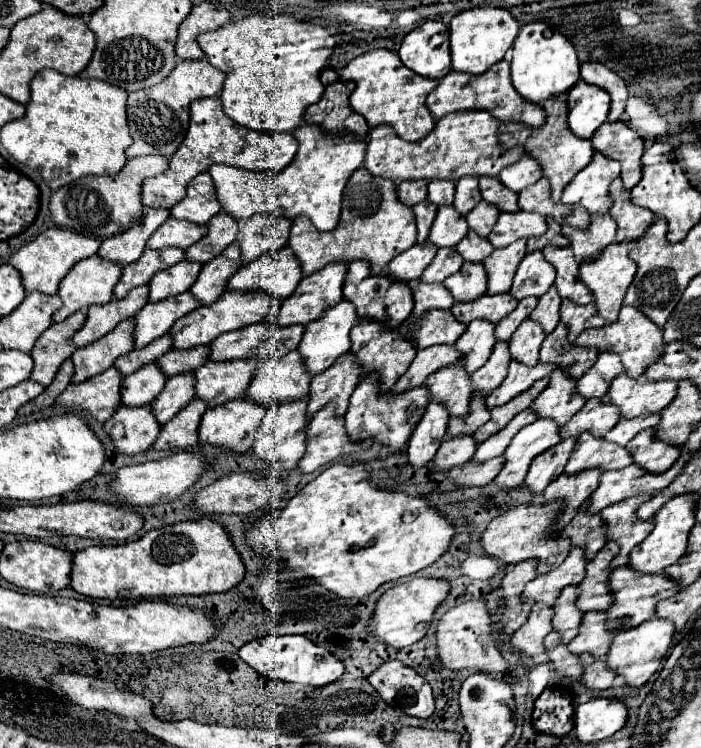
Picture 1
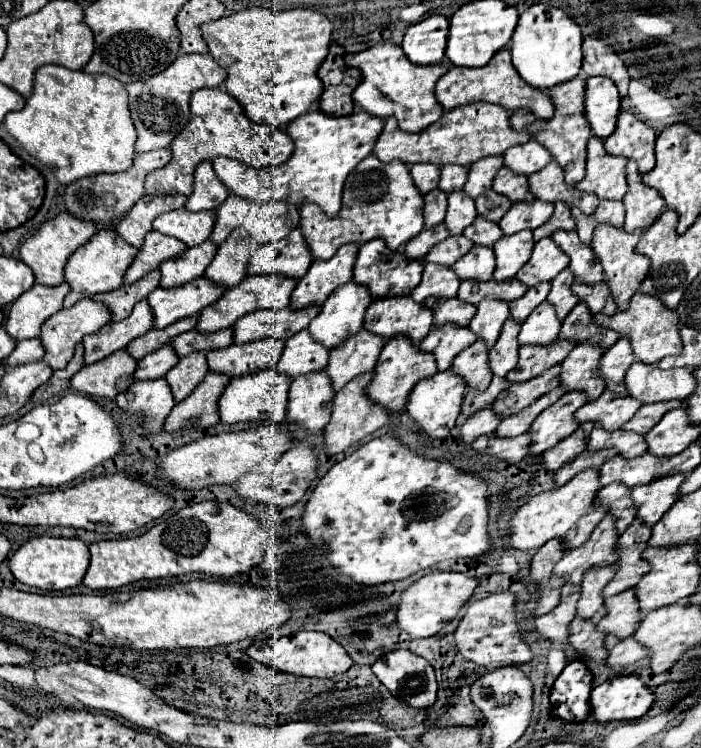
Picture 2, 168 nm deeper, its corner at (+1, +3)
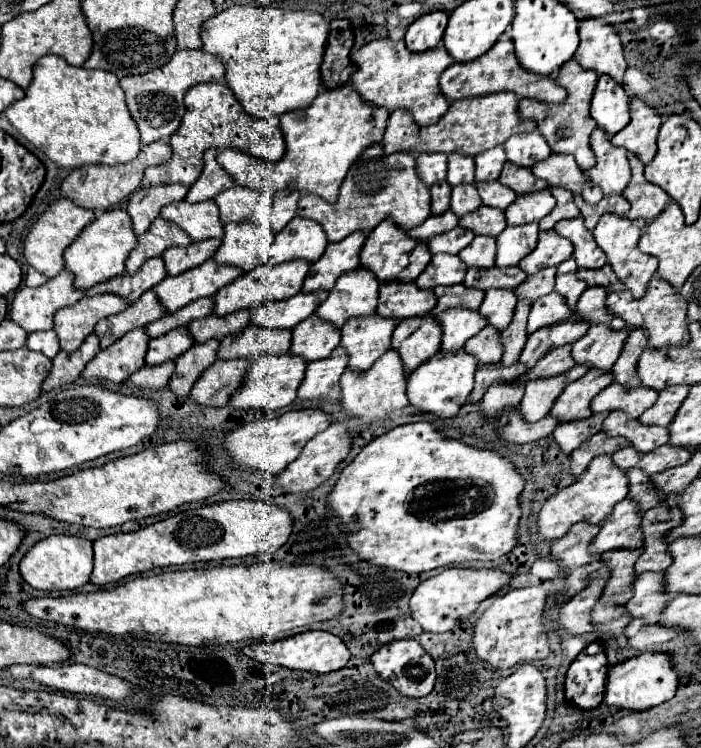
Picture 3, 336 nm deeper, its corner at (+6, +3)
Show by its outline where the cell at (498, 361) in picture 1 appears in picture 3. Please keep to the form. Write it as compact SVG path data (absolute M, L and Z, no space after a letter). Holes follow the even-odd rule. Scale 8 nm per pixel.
M528 299L518 301L512 323L502 331L502 341L504 341L504 357L502 357L502 361L504 361L504 365L516 363L522 349L524 349L524 345L526 345L526 339L528 339L526 321L528 321L530 307L532 307L532 301L528 301Z

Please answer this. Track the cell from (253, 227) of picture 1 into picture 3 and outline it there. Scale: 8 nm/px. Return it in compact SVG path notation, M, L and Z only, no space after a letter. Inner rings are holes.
M282 189L274 193L274 205L270 215L274 233L280 233L296 217L298 199L300 199L300 191L294 191L294 189Z

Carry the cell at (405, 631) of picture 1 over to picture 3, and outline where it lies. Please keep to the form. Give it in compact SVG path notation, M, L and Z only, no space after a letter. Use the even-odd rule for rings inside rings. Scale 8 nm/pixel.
M446 569L440 575L434 575L416 587L410 599L412 617L422 625L424 631L430 633L450 631L460 621L468 619L478 609L480 601L504 589L510 583L510 579L512 575L500 569Z

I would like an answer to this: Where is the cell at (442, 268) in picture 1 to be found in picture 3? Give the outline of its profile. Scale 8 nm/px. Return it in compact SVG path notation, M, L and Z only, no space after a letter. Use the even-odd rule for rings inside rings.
M456 227L452 231L446 231L446 233L440 233L436 237L432 237L428 241L428 247L432 253L460 253L464 247L468 247L474 239L474 233L470 229L462 229L462 227Z

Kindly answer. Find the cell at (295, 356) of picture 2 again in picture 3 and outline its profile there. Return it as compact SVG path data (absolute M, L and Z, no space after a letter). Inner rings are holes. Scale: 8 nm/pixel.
M314 313L292 329L290 353L300 355L306 361L316 361L328 357L338 343L340 343L340 329Z

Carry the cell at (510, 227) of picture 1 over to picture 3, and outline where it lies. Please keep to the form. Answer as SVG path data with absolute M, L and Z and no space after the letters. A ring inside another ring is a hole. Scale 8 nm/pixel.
M548 189L528 193L528 195L518 195L516 201L506 209L506 221L508 221L508 225L540 221L554 209L554 205L556 205L556 199L552 197L552 193Z

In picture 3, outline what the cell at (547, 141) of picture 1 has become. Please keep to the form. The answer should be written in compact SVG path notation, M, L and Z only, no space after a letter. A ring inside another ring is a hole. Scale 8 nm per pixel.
M576 59L566 61L558 71L558 83L568 91L566 101L558 103L558 105L538 103L536 107L532 107L532 113L534 113L532 117L538 117L538 131L544 135L544 139L548 141L552 151L554 153L572 153L576 157L576 163L584 171L588 171L596 163L596 157L590 149L590 141L588 141L592 129L596 127L596 123L590 117L590 99L592 99L596 81L598 81L598 75L588 69L582 69ZM582 135L588 135L588 137L582 137Z

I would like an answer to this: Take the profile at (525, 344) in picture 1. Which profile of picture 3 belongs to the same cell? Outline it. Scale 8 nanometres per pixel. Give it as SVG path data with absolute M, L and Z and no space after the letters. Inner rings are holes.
M548 293L546 297L540 297L534 301L530 317L528 317L528 333L534 333L546 325L560 323L568 319L572 311L566 305L566 299L560 293Z

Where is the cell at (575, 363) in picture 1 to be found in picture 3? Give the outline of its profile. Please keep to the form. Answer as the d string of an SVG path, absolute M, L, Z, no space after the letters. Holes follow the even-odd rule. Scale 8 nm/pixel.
M598 285L588 287L576 305L576 315L584 317L592 325L602 323L602 325L608 325L608 327L620 331L626 327L626 323L620 321L620 317L608 313L606 303L604 303L606 297L608 297L608 291L604 287L598 287Z

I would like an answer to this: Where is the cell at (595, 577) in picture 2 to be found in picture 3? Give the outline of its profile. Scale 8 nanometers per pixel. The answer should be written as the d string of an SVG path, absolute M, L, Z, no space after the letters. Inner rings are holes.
M614 549L604 553L604 565L612 569L612 577L600 597L600 601L618 601L618 603L628 603L632 599L632 587L636 581L636 561L642 555L642 549Z

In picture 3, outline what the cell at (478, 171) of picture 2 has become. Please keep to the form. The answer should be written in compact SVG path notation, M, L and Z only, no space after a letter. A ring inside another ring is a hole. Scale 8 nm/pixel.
M492 147L490 151L476 155L476 181L496 181L506 163L504 147Z

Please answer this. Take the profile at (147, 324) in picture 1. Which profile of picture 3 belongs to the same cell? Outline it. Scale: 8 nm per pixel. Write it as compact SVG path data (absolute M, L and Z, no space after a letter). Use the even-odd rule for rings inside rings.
M208 259L186 273L180 273L176 277L168 275L152 291L158 293L160 303L168 313L172 313L200 297L212 297L218 289L222 289L242 273L244 271L232 265L220 265L214 259Z

